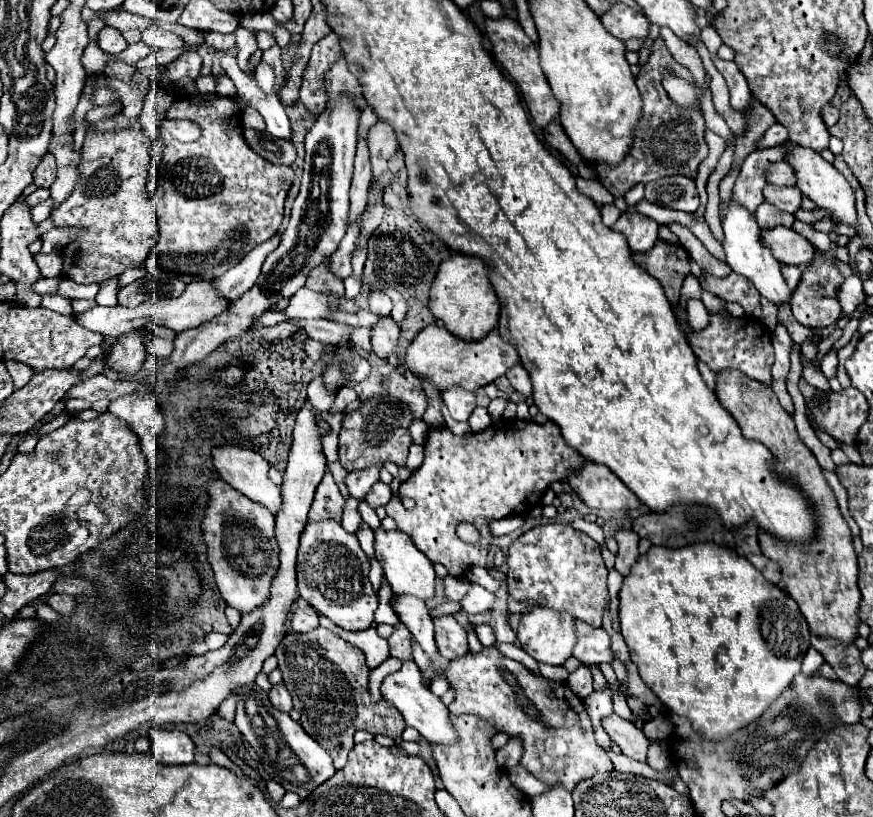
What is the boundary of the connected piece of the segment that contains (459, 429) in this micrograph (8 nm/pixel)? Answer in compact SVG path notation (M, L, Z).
M444 402L441 403L441 413L445 419L445 422L446 422L446 426L449 428L449 430L456 434L456 435L466 435L468 433L471 433L471 429L470 429L470 426L468 424L468 422L458 422L458 421L455 421L447 407L445 406Z

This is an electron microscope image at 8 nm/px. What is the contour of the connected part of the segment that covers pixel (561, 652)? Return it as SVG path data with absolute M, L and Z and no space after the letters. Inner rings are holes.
M537 607L531 613L521 617L519 629L517 629L517 639L523 647L525 653L529 653L535 661L539 663L549 663L549 665L563 665L575 647L575 629L573 629L573 617L563 611L549 611L545 607Z

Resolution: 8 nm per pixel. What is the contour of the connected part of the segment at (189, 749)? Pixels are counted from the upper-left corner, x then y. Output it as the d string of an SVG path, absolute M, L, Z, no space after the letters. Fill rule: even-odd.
M153 727L149 739L155 759L163 765L187 765L195 761L195 743L179 729L167 731L163 727Z

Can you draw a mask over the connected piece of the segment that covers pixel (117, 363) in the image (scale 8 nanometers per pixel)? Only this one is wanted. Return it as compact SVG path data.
M129 331L119 337L119 343L111 349L107 357L107 367L121 375L135 375L141 369L145 359L145 345L139 337L139 331Z

